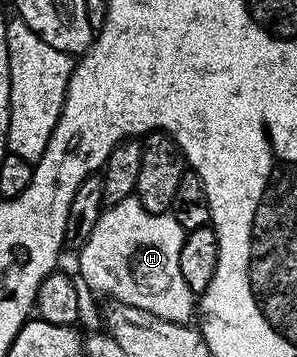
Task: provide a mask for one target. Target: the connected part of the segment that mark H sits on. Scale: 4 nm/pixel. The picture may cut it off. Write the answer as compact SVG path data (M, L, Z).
M137 197L125 198L115 206L103 209L100 220L96 220L96 228L92 228L92 236L88 236L88 240L77 251L77 273L95 295L107 294L107 299L140 308L152 316L160 316L160 320L189 323L190 317L196 314L196 296L188 284L184 284L184 275L180 273L180 248L186 236L187 231L183 230L173 214L153 214L138 203Z

